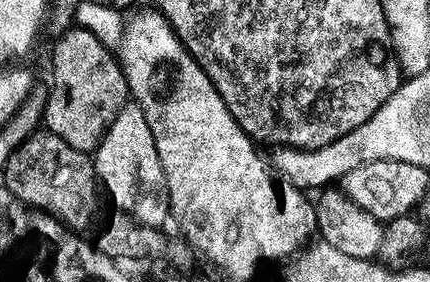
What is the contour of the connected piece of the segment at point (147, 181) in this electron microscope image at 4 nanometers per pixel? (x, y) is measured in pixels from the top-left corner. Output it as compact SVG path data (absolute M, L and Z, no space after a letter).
M130 104L123 108L123 112L119 112L101 147L95 151L95 173L108 201L116 209L131 215L145 226L160 227L165 224L161 222L171 218L171 210L167 205L169 192L163 181L163 164L155 148L155 136L151 136L151 128L140 106Z

